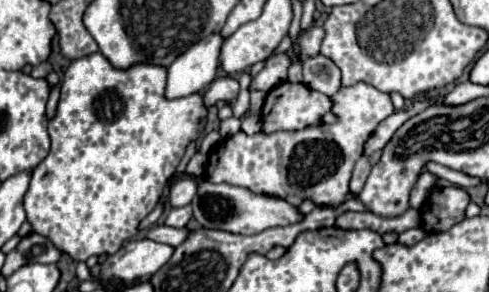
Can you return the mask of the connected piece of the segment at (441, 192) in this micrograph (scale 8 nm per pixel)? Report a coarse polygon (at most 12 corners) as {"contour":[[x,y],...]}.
{"contour":[[433,187],[419,209],[421,229],[443,233],[465,219],[461,187]]}

